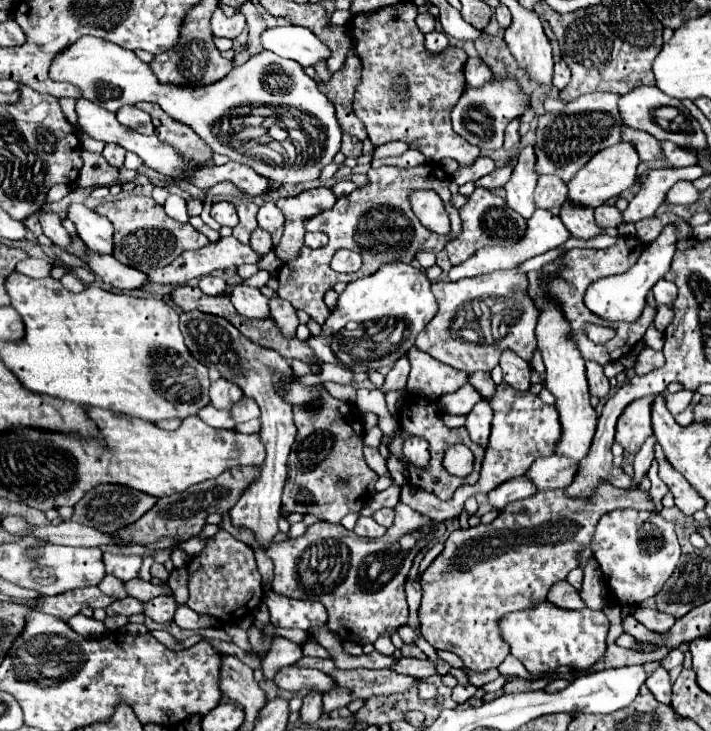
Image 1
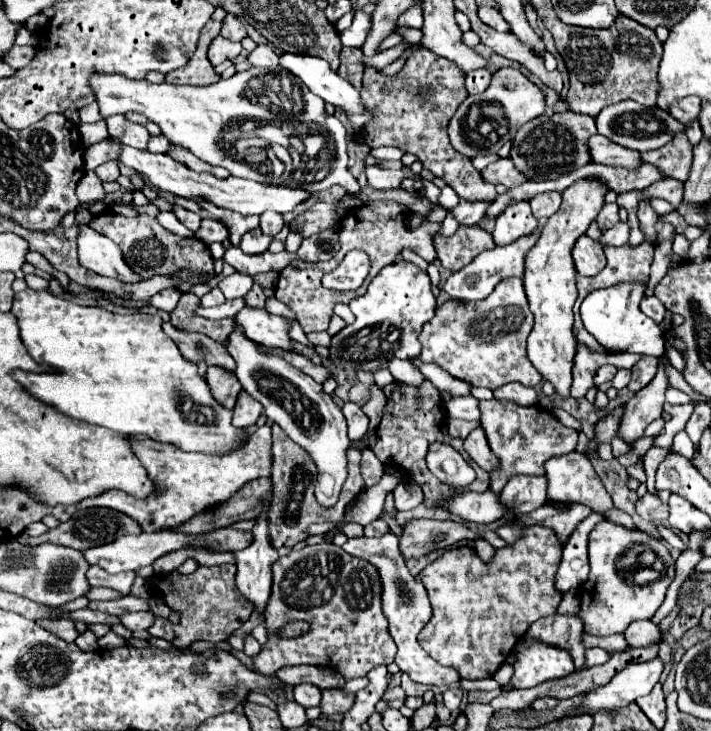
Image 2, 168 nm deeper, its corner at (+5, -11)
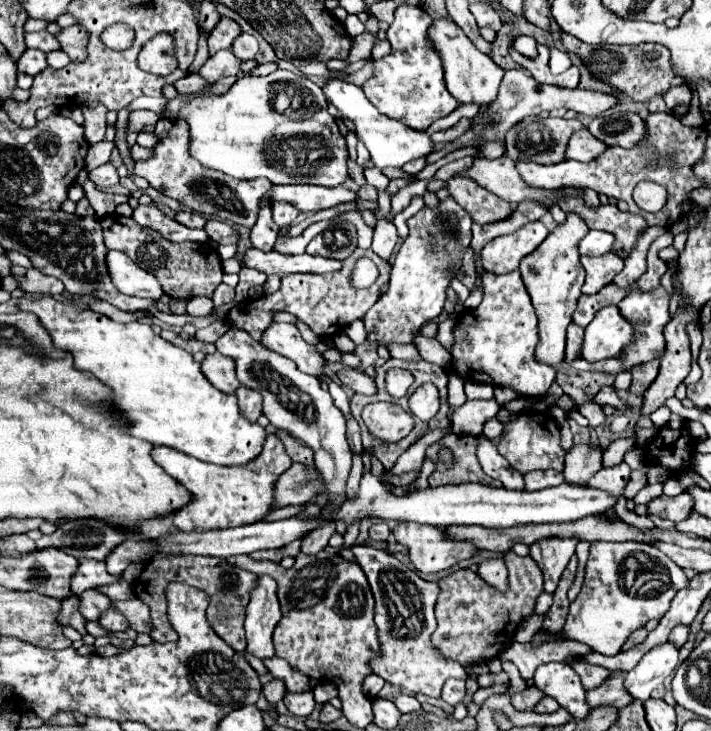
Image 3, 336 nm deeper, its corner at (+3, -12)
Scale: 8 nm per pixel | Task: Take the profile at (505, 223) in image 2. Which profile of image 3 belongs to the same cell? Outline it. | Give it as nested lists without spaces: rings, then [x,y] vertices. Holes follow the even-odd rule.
[[[535,220],[521,226],[517,232],[491,240],[481,250],[483,268],[495,274],[505,274],[519,268],[521,258],[531,254],[547,238],[547,234],[549,230],[539,220]]]

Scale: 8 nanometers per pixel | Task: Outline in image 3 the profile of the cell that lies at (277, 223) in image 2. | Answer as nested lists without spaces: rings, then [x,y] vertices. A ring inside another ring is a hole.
[[[283,202],[283,204],[273,204],[273,222],[275,222],[279,228],[293,224],[295,218],[297,218],[297,214],[299,214],[299,210],[293,208],[293,206],[287,204],[287,202]]]

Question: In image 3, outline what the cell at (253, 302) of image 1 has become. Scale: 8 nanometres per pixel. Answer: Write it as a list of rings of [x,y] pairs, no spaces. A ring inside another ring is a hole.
[[[273,322],[261,336],[261,344],[265,348],[289,358],[301,372],[321,376],[323,374],[323,356],[315,350],[315,346],[307,344],[299,330],[293,324],[277,324]]]

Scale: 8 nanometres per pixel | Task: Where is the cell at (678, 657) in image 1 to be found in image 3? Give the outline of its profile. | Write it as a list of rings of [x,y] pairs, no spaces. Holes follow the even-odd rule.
[[[677,626],[671,634],[669,634],[669,642],[675,646],[675,648],[681,648],[685,644],[689,636],[689,626]]]

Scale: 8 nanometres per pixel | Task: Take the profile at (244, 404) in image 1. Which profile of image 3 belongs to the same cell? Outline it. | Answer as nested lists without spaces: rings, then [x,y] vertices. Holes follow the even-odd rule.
[[[239,386],[239,390],[237,390],[237,400],[239,400],[241,414],[243,414],[249,422],[257,422],[257,418],[261,416],[261,394],[255,392],[255,390],[251,390],[251,388]]]

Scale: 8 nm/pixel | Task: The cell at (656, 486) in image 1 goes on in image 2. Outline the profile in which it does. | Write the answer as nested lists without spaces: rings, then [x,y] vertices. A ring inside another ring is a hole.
[[[651,447],[645,457],[643,457],[643,463],[645,463],[645,473],[647,473],[647,491],[649,493],[657,493],[655,491],[655,473],[657,473],[657,467],[659,463],[667,457],[669,449],[661,449],[661,447]]]

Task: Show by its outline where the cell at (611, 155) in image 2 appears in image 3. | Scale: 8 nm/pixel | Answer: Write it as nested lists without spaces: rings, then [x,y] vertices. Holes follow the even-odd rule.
[[[587,128],[575,132],[567,144],[567,158],[571,160],[579,160],[579,162],[589,162],[595,160],[601,152],[605,152],[605,144],[601,144],[601,140],[597,140]]]

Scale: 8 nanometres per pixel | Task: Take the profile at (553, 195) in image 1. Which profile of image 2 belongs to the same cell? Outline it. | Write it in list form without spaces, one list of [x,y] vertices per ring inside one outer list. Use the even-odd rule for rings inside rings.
[[[543,193],[531,201],[531,209],[537,219],[551,217],[559,209],[559,205],[561,205],[561,193]]]

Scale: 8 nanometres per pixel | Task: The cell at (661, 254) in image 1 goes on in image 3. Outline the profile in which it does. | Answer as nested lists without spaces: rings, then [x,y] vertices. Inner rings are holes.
[[[609,304],[597,310],[597,316],[585,328],[581,356],[589,362],[621,356],[633,340],[637,340],[637,328],[621,316],[621,310],[615,304]]]

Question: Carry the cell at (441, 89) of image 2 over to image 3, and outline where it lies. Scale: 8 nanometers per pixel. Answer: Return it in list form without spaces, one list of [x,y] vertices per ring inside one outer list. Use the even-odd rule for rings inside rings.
[[[455,174],[447,180],[447,190],[469,212],[469,216],[479,224],[489,224],[495,220],[503,220],[511,214],[511,206],[501,200],[499,196],[493,196],[487,188],[481,188],[475,180],[469,180],[467,176]]]

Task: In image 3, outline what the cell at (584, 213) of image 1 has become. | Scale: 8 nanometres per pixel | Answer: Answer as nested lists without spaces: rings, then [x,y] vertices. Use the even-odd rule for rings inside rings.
[[[607,252],[605,256],[581,256],[581,264],[587,272],[583,284],[585,294],[599,292],[623,270],[623,260],[615,252]]]

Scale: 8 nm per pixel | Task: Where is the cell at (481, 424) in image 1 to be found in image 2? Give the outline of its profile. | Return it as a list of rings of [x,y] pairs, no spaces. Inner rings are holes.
[[[479,427],[475,431],[471,431],[465,439],[465,451],[469,453],[469,457],[485,471],[497,471],[499,469],[499,459],[497,455],[489,449],[485,431]]]

